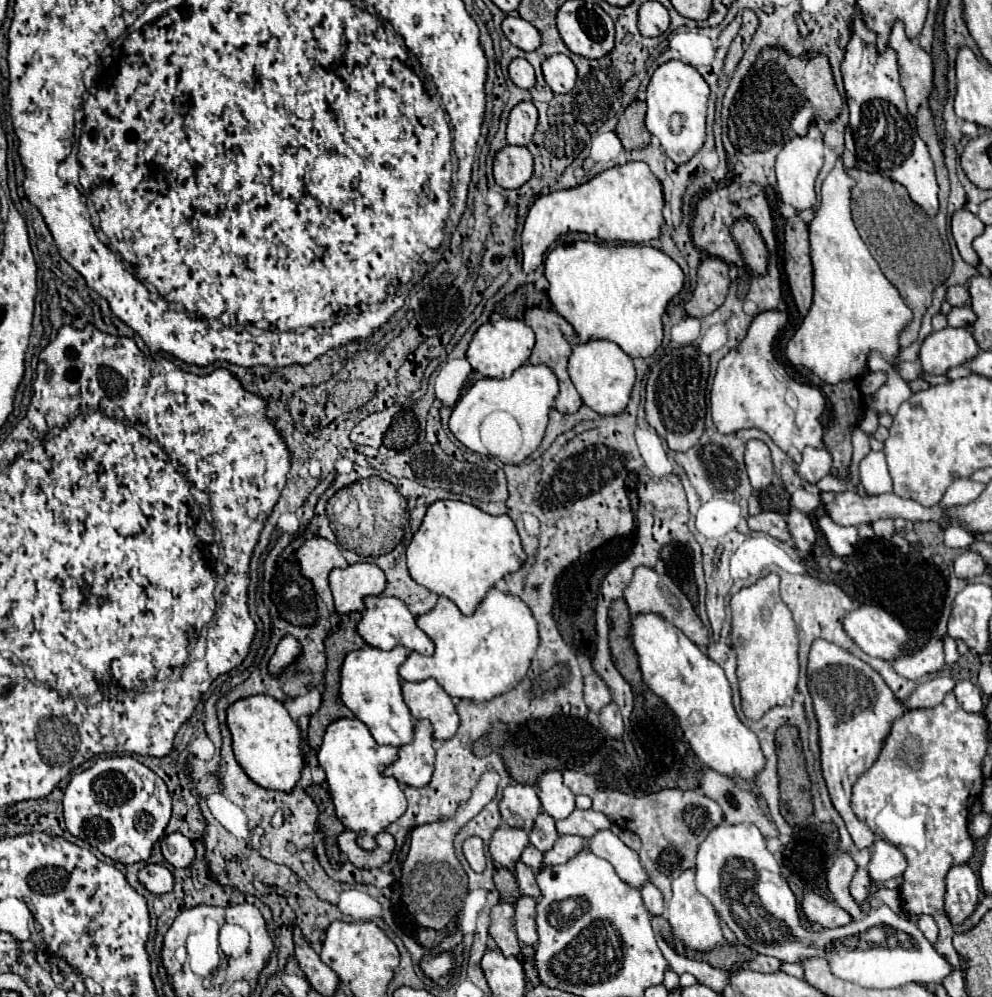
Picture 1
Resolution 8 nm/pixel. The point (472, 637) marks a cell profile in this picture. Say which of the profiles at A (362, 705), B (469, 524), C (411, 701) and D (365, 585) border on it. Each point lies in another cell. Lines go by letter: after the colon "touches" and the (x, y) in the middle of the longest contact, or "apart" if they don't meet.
A: touches (400, 665)
B: touches (460, 609)
C: touches (435, 681)
D: apart

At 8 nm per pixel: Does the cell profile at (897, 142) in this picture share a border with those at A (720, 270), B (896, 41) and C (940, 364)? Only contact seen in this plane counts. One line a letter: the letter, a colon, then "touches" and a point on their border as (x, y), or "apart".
A: apart
B: touches (899, 80)
C: apart

